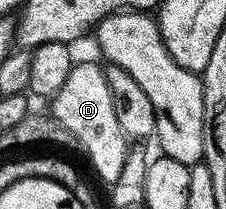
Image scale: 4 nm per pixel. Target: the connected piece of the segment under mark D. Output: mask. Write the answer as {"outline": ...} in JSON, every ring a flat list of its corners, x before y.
{"outline":[[74,62,71,73,64,83,63,89,55,93,51,100,51,114,63,125,63,129,71,129,75,137,79,137,81,147,89,158,97,175,109,185,116,184,123,173,123,161,131,147,125,138,123,129,119,129,119,121,115,117,115,105,111,97,111,89,107,85,105,67,97,63]]}

